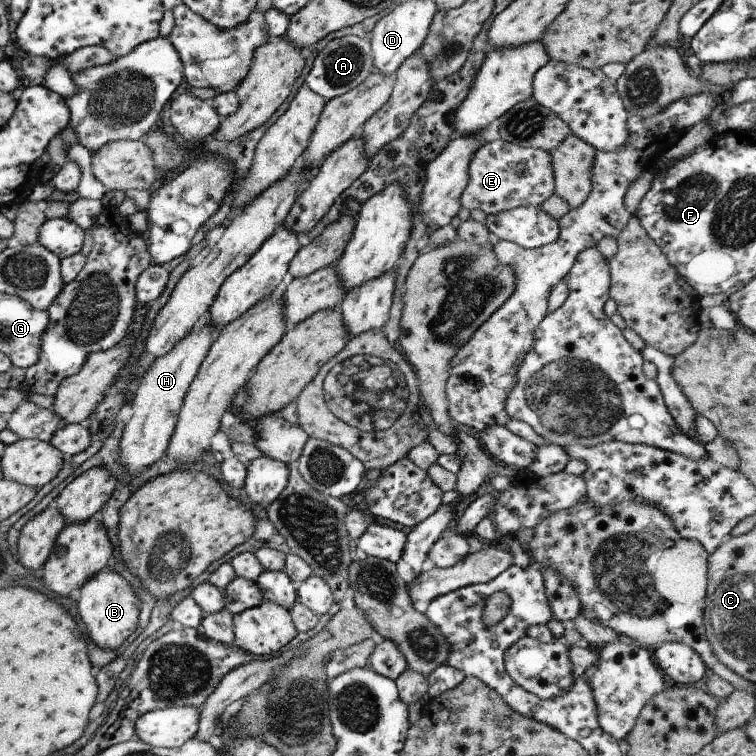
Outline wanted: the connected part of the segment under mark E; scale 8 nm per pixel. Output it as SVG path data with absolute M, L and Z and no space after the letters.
M498 139L483 143L468 166L469 180L459 197L460 206L495 214L517 206L540 206L554 194L551 155L541 149L520 147Z

